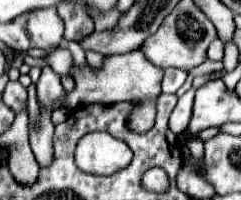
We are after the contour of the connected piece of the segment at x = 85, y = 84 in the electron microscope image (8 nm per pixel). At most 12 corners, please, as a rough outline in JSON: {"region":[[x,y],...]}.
{"region":[[69,49],[43,59],[75,77],[67,109],[131,101],[129,131],[147,133],[163,69],[143,51],[75,67]]}

